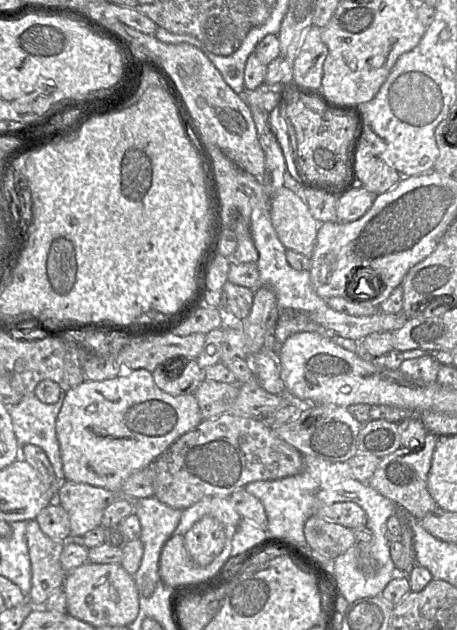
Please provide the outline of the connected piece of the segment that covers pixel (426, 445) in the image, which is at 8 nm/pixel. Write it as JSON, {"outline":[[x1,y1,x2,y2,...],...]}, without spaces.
{"outline":[[427,433,417,448,402,447,394,453,380,458,377,468,367,484,398,507,404,508,416,519,422,519,438,508,427,486,432,458,438,442,439,438]]}

